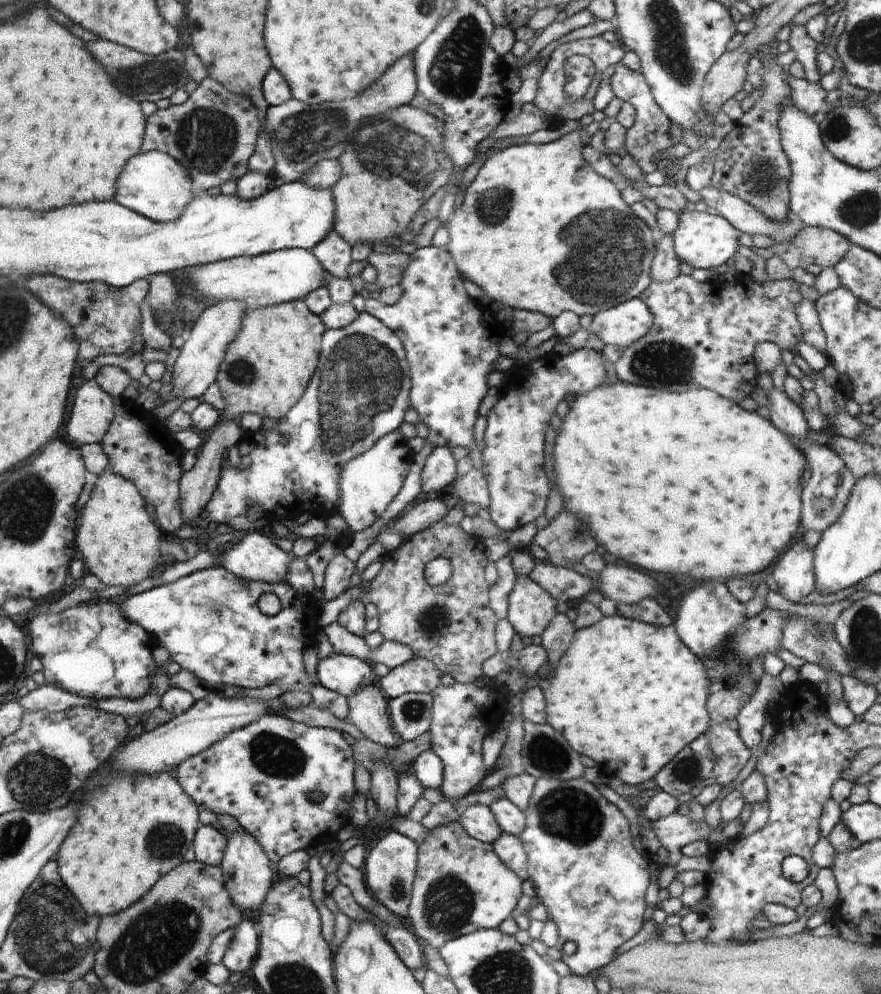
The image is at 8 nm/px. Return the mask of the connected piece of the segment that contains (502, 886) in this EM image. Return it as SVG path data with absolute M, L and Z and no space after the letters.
M450 822L434 828L433 830L428 831L428 836L417 844L418 846L418 859L417 859L417 868L416 876L414 876L414 883L412 884L411 898L410 903L408 904L408 917L410 922L412 922L412 932L422 943L430 944L436 951L438 948L448 942L448 940L454 940L458 936L465 936L471 931L476 931L479 929L498 929L498 926L509 918L512 915L512 912L516 909L518 901L522 896L522 883L523 881L516 875L516 872L513 872L496 856L493 850L492 843L484 843L480 840L475 840L471 838L465 831L459 822Z

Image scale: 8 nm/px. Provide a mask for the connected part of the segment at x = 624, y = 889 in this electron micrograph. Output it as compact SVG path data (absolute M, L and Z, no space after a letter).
M583 777L571 779L568 781L560 781L557 779L536 779L532 796L530 796L530 804L524 810L524 830L518 836L522 846L526 852L527 874L529 880L535 885L532 894L540 899L541 904L547 909L547 914L550 920L556 924L558 930L558 944L556 947L562 950L566 942L572 941L576 944L576 952L572 956L564 955L561 959L572 975L586 977L594 970L601 970L606 964L609 964L616 956L616 950L620 948L625 942L636 936L644 926L644 911L647 904L645 902L645 895L648 886L650 886L650 858L644 858L644 854L636 852L632 846L632 838L629 828L628 820L623 816L622 812L614 805L608 802L602 794L597 790L596 786L586 781Z

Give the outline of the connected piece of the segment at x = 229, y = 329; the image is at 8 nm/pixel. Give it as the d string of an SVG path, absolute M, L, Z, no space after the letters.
M224 300L209 306L200 314L192 330L185 336L185 341L180 348L180 356L176 358L171 380L172 399L182 398L198 399L203 396L216 381L220 366L224 361L224 354L228 344L233 342L240 333L242 318L245 308L236 300Z

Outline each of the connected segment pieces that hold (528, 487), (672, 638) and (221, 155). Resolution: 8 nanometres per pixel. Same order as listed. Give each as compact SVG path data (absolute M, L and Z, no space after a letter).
M580 349L569 355L550 356L531 360L526 365L515 366L509 371L506 384L502 388L502 396L490 410L484 432L485 448L482 450L481 474L486 478L490 496L490 516L492 522L506 532L512 532L529 523L534 523L545 514L547 499L550 492L550 482L544 470L544 446L548 425L556 422L556 408L559 402L565 400L567 394L582 396L602 385L609 370L604 368L604 362L598 351Z
M617 613L614 616L602 616L596 624L586 626L577 630L574 636L574 641L566 653L560 658L558 667L555 668L554 677L550 680L551 684L548 689L543 691L546 702L547 724L551 725L557 732L564 736L568 745L579 755L585 755L592 759L596 764L604 766L610 762L616 762L616 777L626 784L633 787L640 785L650 779L655 778L656 774L666 767L674 756L691 744L696 738L704 735L706 730L710 727L711 720L709 718L708 710L706 710L706 700L713 686L708 680L706 668L702 666L702 662L696 657L683 643L674 625L670 624L668 627L654 627L650 624L645 624L636 620L629 620L619 616Z
M212 78L204 79L183 104L170 105L166 110L156 110L148 122L143 148L172 156L188 172L192 186L201 192L214 186L220 187L226 181L237 182L248 172L249 160L254 155L258 132L262 128L262 118L252 102L247 97L228 92Z

